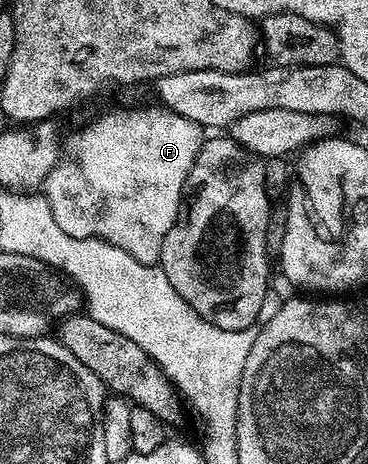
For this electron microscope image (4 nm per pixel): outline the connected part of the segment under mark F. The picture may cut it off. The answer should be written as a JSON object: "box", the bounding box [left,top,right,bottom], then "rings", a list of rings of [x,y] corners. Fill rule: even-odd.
{"box":[44,104,204,266],"rings":[[[161,104],[153,105],[154,106],[138,106],[135,110],[110,110],[107,114],[102,114],[99,118],[92,119],[83,130],[78,130],[75,134],[68,135],[66,138],[66,146],[64,142],[64,162],[66,158],[66,170],[61,170],[61,168],[51,170],[44,183],[46,203],[50,206],[50,211],[56,220],[56,224],[58,224],[60,228],[64,228],[64,232],[68,232],[68,236],[98,238],[101,242],[107,242],[116,248],[120,248],[124,252],[128,252],[128,256],[132,256],[140,264],[144,264],[145,266],[153,266],[161,259],[164,236],[168,236],[168,232],[174,227],[174,221],[178,219],[178,209],[182,207],[182,189],[188,180],[190,169],[198,155],[198,149],[201,148],[204,141],[203,127],[196,125],[192,120],[188,120],[176,112],[166,109],[166,107]]]}

